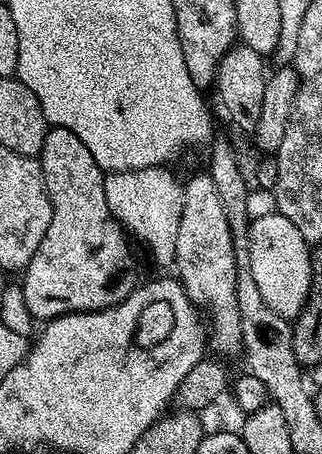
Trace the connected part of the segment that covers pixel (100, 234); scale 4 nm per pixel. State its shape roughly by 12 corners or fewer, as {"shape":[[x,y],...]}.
{"shape":[[70,128],[38,157],[50,228],[22,271],[36,318],[136,289],[129,235]]}

